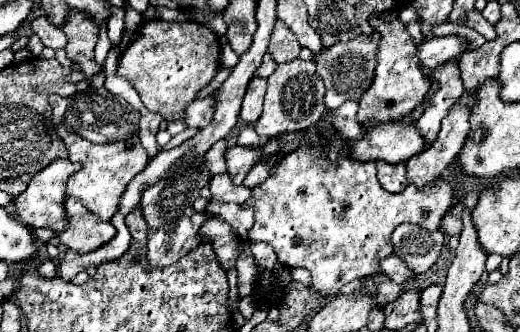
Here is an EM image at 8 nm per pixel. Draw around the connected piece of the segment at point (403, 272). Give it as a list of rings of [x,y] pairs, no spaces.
[[[391,255],[385,261],[381,261],[381,273],[385,273],[387,277],[391,277],[391,281],[395,281],[395,283],[405,283],[411,277],[415,277],[415,273],[399,257],[395,257],[395,255]]]

